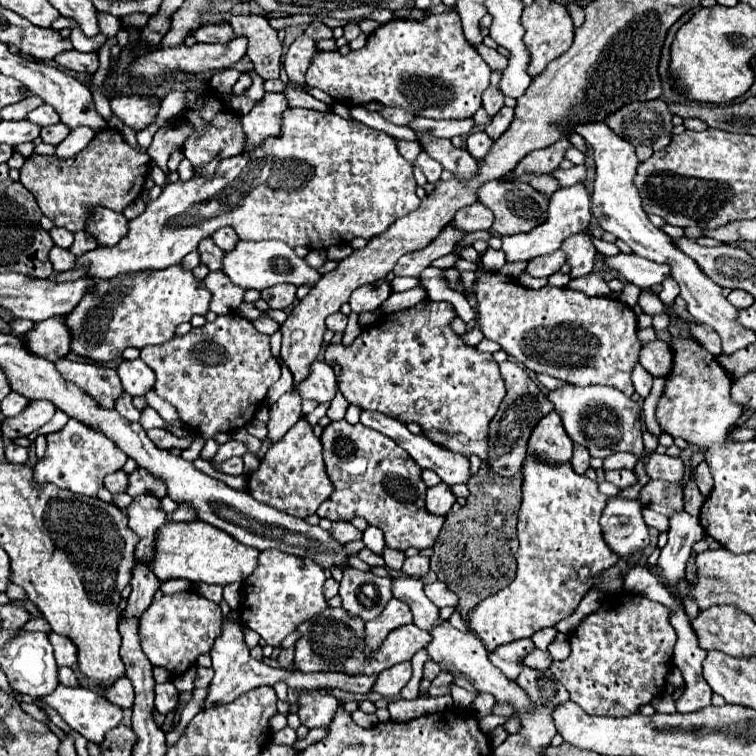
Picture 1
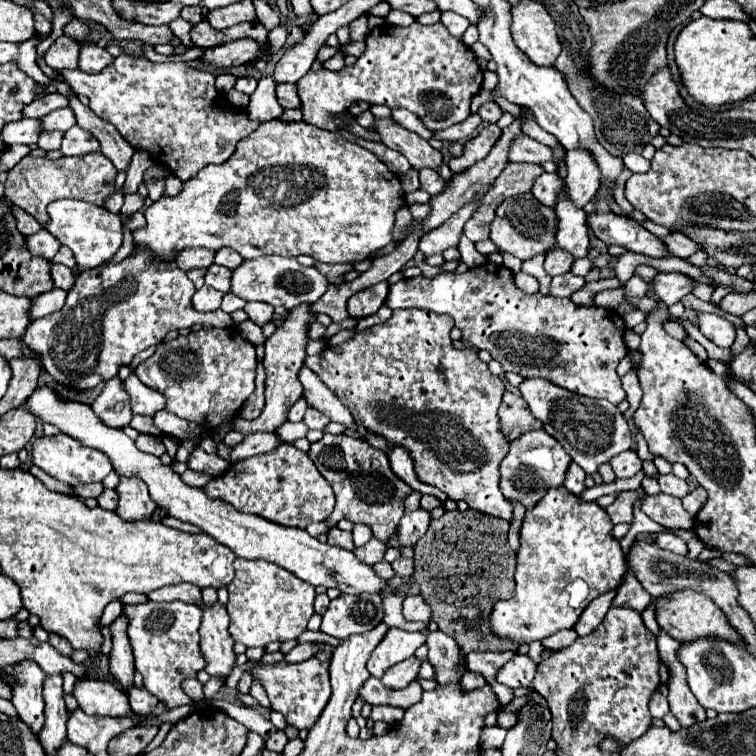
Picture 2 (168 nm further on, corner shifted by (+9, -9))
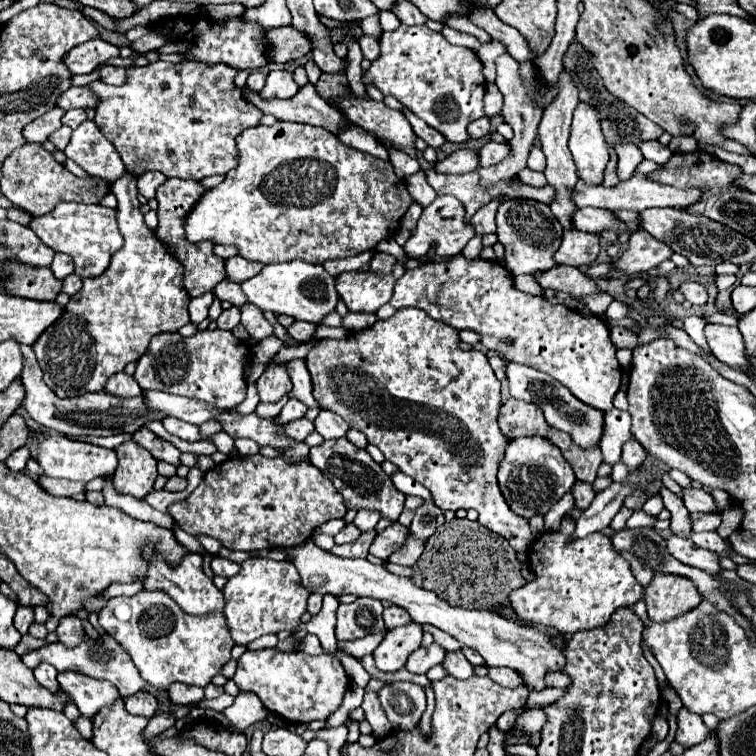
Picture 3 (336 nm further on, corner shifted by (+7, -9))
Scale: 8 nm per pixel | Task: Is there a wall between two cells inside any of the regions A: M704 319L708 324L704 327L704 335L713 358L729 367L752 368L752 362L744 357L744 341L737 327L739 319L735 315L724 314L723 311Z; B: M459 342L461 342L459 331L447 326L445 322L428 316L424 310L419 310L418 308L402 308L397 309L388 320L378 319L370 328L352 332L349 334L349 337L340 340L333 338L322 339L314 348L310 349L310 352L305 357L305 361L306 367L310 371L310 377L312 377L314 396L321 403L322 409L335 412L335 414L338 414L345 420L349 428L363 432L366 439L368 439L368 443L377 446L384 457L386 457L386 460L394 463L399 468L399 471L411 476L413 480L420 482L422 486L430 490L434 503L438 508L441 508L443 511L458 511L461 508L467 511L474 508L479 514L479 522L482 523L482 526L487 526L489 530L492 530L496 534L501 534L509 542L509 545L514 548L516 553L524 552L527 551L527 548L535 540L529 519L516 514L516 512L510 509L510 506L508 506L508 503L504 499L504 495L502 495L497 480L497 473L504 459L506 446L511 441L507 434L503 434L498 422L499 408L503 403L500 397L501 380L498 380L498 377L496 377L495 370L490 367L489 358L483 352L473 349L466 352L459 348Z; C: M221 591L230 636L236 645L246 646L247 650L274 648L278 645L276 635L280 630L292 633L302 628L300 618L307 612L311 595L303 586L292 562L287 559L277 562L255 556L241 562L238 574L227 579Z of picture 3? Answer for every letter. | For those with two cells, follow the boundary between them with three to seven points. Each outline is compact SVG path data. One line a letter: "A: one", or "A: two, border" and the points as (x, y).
A: two, border (708, 325), (711, 323), (721, 323), (736, 327)
B: one
C: two, border (275, 635), (267, 633), (245, 645)

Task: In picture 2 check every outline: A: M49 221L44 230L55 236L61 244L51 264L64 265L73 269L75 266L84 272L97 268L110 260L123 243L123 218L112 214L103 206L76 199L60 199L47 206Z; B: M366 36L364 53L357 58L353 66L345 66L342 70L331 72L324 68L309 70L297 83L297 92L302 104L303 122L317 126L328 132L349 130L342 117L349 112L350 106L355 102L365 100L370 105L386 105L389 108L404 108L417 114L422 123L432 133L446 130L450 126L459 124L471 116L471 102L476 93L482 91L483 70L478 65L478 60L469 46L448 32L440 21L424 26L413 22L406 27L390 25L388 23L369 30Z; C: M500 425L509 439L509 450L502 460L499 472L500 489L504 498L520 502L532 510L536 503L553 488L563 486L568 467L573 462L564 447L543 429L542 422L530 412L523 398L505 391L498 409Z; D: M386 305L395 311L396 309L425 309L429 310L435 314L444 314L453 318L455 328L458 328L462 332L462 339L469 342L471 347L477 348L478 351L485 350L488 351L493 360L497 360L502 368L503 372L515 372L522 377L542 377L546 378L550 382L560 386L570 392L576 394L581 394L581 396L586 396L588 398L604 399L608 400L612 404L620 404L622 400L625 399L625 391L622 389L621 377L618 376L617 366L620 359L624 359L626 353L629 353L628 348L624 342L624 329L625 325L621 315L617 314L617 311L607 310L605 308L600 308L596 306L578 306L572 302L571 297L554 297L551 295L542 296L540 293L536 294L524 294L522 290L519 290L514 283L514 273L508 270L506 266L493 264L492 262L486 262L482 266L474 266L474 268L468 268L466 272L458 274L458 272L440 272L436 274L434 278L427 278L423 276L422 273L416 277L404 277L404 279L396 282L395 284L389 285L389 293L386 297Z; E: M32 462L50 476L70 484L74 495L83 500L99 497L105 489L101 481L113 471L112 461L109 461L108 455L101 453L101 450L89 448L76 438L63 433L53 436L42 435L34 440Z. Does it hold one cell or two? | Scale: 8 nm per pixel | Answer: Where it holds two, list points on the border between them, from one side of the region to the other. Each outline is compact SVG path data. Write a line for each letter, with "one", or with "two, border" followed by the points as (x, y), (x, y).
A: two, border (61, 245), (65, 245), (73, 253), (76, 265)
B: one
C: two, border (542, 429), (531, 429), (509, 441)
D: one
E: two, border (100, 482), (79, 482), (71, 486)

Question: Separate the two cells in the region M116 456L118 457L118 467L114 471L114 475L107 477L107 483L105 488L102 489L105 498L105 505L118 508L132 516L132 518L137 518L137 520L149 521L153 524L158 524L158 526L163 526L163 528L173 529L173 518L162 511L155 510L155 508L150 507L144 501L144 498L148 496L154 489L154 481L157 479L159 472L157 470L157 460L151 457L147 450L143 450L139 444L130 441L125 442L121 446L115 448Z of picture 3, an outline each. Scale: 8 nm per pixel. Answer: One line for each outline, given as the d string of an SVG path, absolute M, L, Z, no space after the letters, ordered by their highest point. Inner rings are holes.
M130 441L115 448L118 467L111 476L113 488L118 494L144 500L154 489L159 472L157 460L139 444Z
M111 477L106 479L105 488L102 489L105 505L118 508L125 514L128 514L128 516L137 518L137 520L149 521L153 524L158 524L158 526L163 526L163 528L173 529L173 518L170 515L162 511L158 512L144 500L137 500L126 494L118 494L116 489L113 488Z

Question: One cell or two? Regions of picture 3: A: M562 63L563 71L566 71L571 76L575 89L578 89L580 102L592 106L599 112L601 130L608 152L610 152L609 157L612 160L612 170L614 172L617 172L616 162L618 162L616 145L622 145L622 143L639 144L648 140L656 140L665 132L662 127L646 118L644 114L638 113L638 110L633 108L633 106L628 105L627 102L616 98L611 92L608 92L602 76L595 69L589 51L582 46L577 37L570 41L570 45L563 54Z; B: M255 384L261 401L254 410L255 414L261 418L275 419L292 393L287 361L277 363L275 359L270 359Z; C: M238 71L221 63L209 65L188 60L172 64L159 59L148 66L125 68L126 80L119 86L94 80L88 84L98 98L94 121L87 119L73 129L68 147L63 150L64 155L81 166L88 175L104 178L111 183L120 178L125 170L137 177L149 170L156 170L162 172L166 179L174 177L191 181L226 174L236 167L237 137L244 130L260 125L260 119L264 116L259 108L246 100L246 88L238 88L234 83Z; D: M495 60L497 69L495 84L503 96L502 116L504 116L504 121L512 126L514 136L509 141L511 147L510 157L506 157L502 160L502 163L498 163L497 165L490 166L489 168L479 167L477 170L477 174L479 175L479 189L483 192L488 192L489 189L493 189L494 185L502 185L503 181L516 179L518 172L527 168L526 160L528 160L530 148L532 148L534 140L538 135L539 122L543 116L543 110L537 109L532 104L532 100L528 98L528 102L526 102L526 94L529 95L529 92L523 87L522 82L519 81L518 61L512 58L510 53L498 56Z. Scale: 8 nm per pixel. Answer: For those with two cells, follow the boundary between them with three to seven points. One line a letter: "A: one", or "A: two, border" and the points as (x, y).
A: one
B: two, border (289, 395), (284, 395), (273, 402), (261, 402)
C: two, border (92, 121), (113, 146), (126, 169)
D: one

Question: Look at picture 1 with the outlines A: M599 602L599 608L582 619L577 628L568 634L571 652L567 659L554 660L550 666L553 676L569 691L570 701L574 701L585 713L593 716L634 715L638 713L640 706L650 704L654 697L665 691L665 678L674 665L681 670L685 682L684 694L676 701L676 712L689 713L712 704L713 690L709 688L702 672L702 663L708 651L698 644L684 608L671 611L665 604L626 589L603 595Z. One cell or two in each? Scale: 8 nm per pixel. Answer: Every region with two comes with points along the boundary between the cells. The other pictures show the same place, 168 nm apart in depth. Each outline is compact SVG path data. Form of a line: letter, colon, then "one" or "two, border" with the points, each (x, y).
A: two, border (671, 611), (669, 613), (669, 623), (676, 634), (671, 658), (673, 664)

